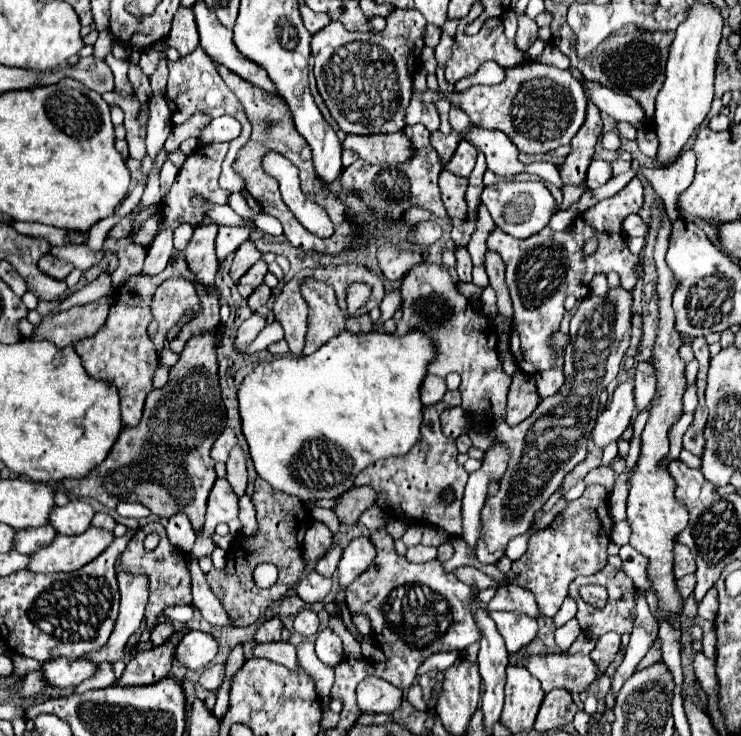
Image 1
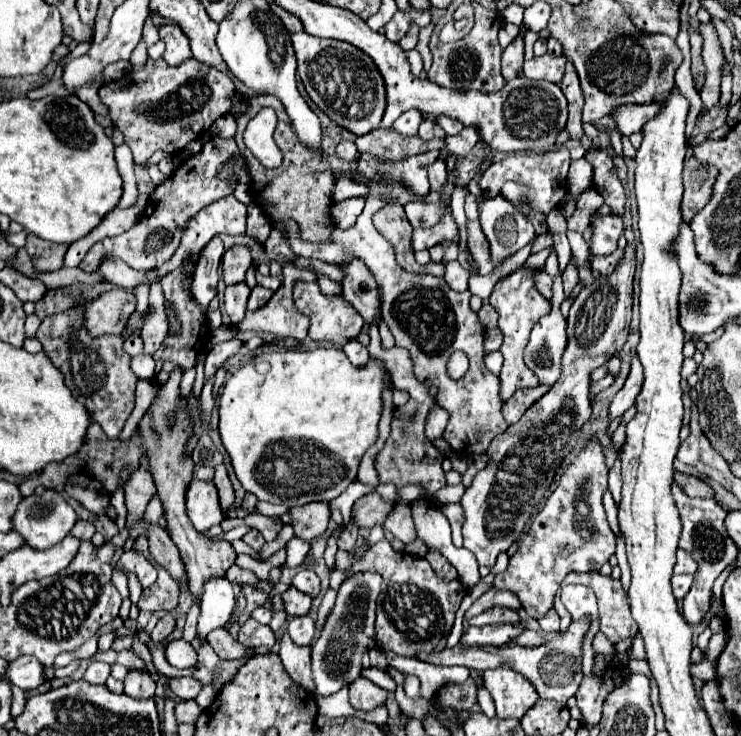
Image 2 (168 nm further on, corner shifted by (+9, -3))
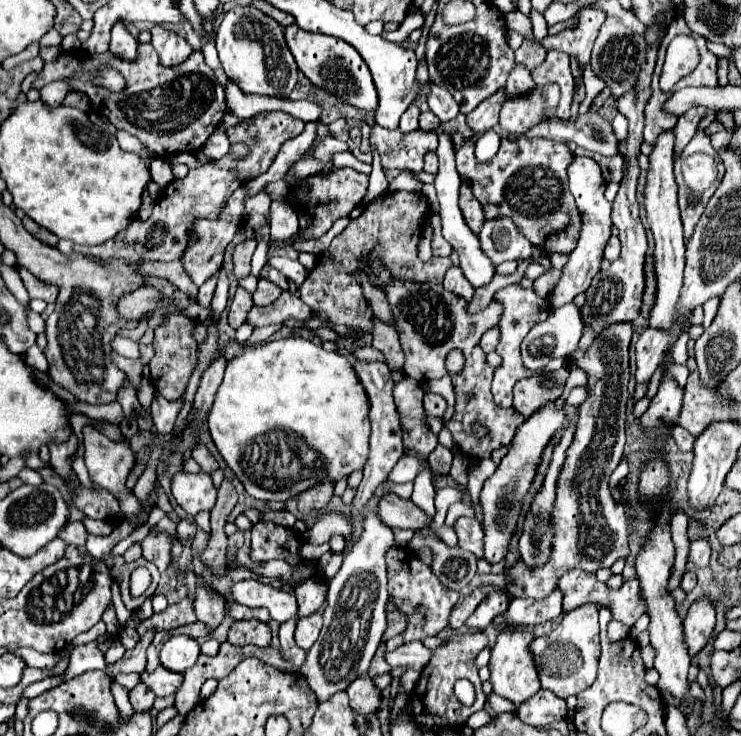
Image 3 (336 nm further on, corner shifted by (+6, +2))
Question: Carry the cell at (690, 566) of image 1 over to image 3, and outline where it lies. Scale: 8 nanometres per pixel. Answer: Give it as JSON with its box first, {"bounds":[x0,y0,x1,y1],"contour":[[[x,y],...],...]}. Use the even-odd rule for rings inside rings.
{"bounds":[688,540,710,566],"contour":[[[694,540],[690,542],[690,556],[688,562],[696,564],[696,566],[708,566],[710,562],[710,544],[706,540]]]}

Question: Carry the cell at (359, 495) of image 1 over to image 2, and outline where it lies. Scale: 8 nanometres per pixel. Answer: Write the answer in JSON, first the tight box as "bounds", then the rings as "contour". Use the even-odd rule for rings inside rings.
{"bounds":[353,493,395,529],"contour":[[[371,493],[357,499],[357,503],[353,505],[353,519],[359,527],[371,529],[375,525],[383,525],[393,507],[395,507],[393,501],[385,501],[381,499],[379,493]]]}

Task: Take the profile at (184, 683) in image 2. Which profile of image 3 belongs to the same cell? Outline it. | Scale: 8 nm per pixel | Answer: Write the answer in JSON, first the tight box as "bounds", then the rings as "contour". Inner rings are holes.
{"bounds":[142,666,184,696],"contour":[[[158,666],[152,674],[144,672],[142,680],[150,690],[154,690],[156,696],[168,696],[168,694],[176,694],[176,690],[180,688],[180,682],[184,682],[184,676],[164,666]]]}

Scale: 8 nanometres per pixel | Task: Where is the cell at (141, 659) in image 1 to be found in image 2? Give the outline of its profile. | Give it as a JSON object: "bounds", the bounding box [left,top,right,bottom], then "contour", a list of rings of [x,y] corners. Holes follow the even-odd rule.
{"bounds":[125,669,155,699],"contour":[[[133,669],[125,677],[125,695],[131,699],[151,699],[155,697],[155,681],[143,669]]]}

